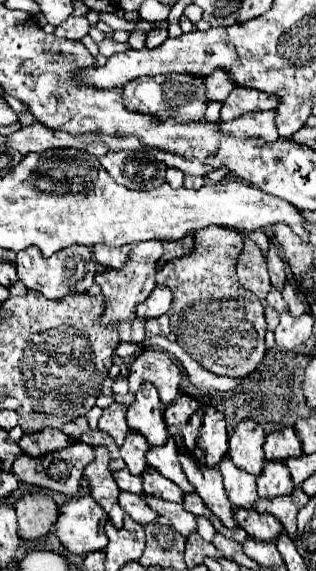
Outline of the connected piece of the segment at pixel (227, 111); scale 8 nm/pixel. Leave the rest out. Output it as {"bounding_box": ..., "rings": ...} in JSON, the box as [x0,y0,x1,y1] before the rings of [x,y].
{"bounding_box":[221,87,277,121],"rings":[[[235,87],[229,97],[223,101],[221,107],[221,119],[223,121],[231,121],[237,119],[243,113],[253,113],[253,111],[267,111],[277,107],[277,99],[273,99],[273,95],[265,95],[263,91],[249,91],[249,89],[241,89]]]}

